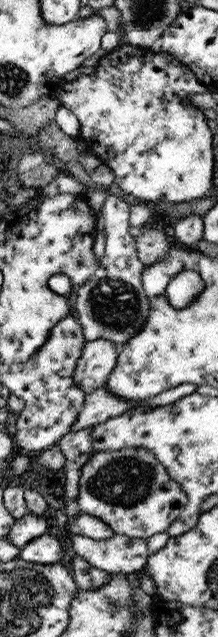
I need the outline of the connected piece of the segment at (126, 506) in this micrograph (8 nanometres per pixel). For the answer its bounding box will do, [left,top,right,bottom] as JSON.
[74,448,188,541]

